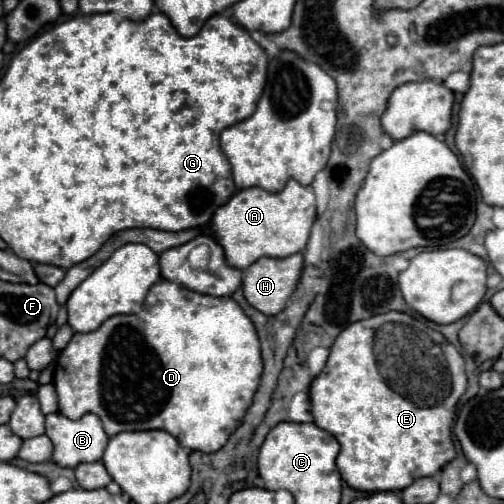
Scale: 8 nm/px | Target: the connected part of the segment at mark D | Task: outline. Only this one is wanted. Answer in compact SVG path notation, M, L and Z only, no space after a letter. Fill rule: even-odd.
M159 280L147 294L145 302L143 302L143 308L137 312L137 314L129 314L129 316L111 316L109 320L105 320L101 324L101 328L97 328L95 332L87 332L87 334L75 334L69 342L69 346L65 350L61 350L59 358L57 358L57 364L55 364L55 374L53 374L53 384L57 388L57 394L59 394L59 412L71 420L77 420L81 418L83 414L87 412L93 412L101 418L103 422L103 428L109 436L115 436L119 432L125 432L125 430L165 430L169 432L171 436L175 436L179 440L179 444L183 448L189 448L189 450L199 450L199 452L205 452L205 454L211 454L211 452L217 452L221 450L229 436L241 426L243 422L243 416L247 412L247 408L251 406L253 402L253 396L259 388L259 380L261 380L261 372L263 372L263 362L261 362L261 346L259 346L259 336L255 332L255 326L253 322L249 320L249 316L241 310L241 306L225 296L225 298L215 298L215 296L207 296L207 294L199 294L199 292L193 292L185 286L179 286L175 282L169 282L169 280Z

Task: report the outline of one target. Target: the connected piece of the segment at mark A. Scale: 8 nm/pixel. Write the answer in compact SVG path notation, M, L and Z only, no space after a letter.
M289 180L287 186L277 194L271 194L263 188L247 188L235 192L233 198L213 216L211 230L225 250L227 264L245 270L263 256L287 258L301 252L309 240L315 216L317 212L313 188L303 186L297 180Z

